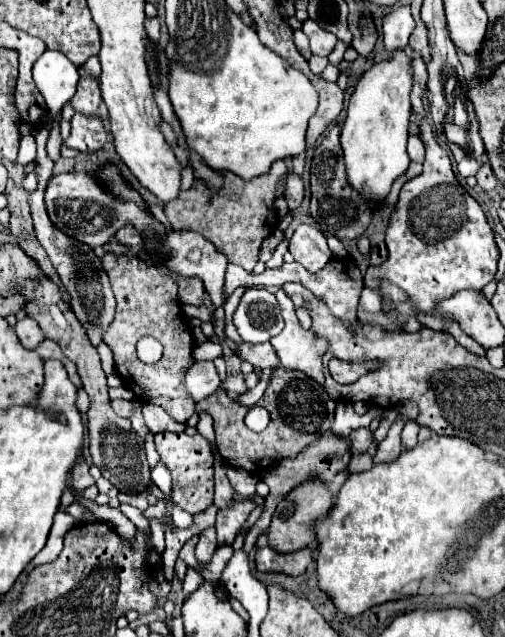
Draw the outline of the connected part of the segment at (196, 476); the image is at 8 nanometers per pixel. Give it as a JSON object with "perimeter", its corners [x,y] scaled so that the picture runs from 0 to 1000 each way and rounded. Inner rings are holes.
{"perimeter":[[[311,680],[307,702],[343,752],[343,790],[378,808],[422,793],[422,714],[414,692],[402,683],[374,686],[370,680]]]}

